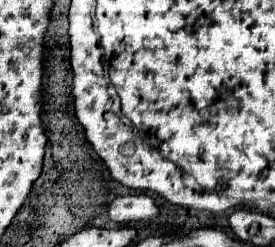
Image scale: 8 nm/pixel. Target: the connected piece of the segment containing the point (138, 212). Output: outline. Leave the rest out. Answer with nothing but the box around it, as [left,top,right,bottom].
[107,195,159,223]

